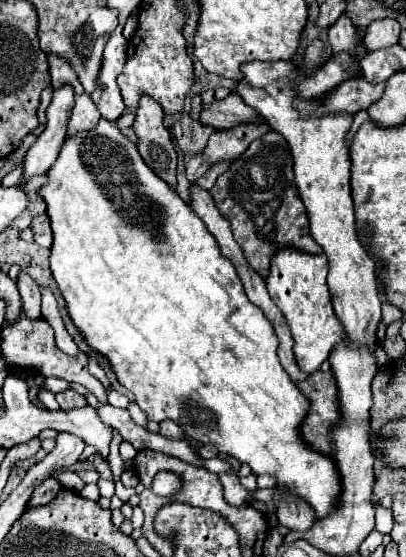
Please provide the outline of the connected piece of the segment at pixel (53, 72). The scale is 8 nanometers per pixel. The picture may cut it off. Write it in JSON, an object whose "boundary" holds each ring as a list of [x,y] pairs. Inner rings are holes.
{"boundary":[[[52,55],[52,57],[48,57],[48,65],[50,65],[50,77],[52,77],[52,87],[54,89],[60,89],[62,85],[72,85],[76,95],[84,93],[84,87],[80,85],[76,73],[72,71],[72,67],[68,65],[66,59]]]}

